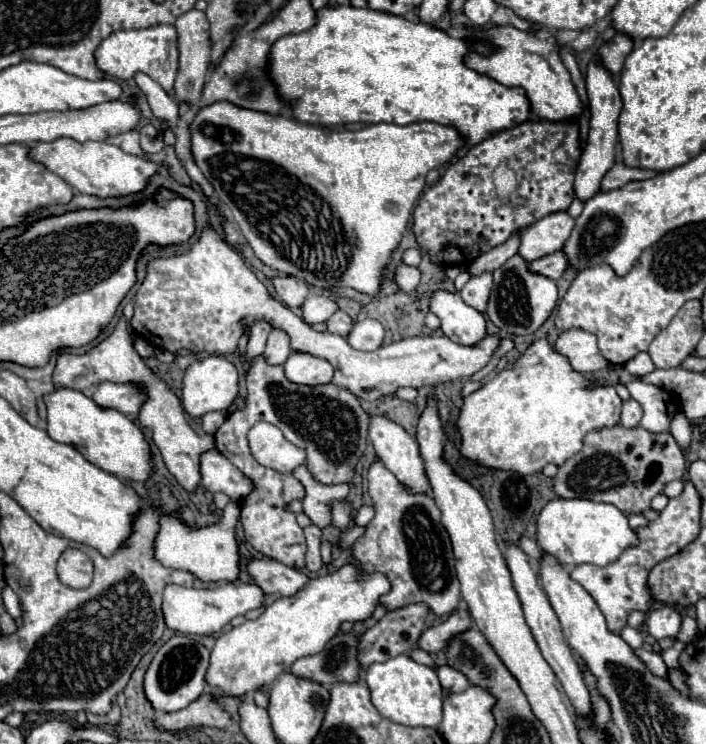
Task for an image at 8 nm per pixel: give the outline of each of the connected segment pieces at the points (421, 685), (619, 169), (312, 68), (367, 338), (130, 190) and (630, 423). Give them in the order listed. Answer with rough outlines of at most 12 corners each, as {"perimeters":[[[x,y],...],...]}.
{"perimeters":[[[402,654],[370,664],[366,684],[384,718],[442,722],[436,670]],[[616,164],[602,178],[602,192],[654,178],[654,170]],[[322,8],[270,78],[294,116],[436,122],[458,156],[532,118],[524,88],[454,38],[372,8]],[[364,318],[354,324],[346,340],[356,350],[378,350],[384,328]],[[36,142],[80,194],[138,194],[164,168],[108,142]],[[632,398],[622,404],[620,424],[638,426],[642,408]]]}

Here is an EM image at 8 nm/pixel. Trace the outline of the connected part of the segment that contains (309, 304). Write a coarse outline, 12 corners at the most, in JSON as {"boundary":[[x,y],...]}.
{"boundary":[[314,294],[304,302],[302,316],[308,324],[326,322],[338,304]]}

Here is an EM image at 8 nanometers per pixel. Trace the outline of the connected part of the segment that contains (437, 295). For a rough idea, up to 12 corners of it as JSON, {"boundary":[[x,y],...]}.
{"boundary":[[432,292],[442,332],[472,346],[486,336],[484,316],[458,292]]}

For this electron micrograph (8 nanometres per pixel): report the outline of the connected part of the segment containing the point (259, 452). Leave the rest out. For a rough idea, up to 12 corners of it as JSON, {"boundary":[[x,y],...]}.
{"boundary":[[258,422],[248,432],[252,456],[278,472],[304,464],[278,426]]}

